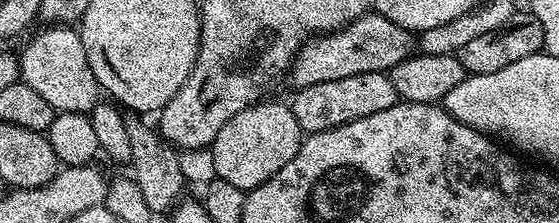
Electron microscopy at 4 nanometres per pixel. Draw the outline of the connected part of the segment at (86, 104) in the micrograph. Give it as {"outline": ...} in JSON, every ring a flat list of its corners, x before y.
{"outline":[[51,25,44,29,19,52,20,82,31,85,31,89,35,89,39,97,44,97,54,112,92,111,99,102,99,88,95,73,91,73,80,34,67,25]]}

